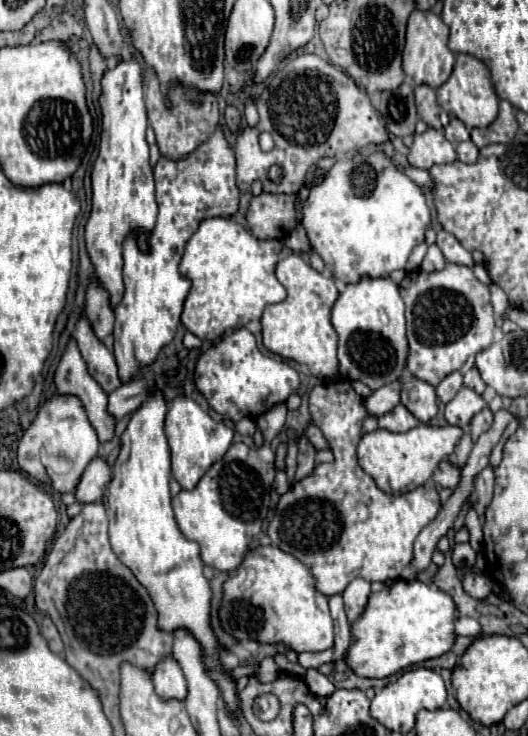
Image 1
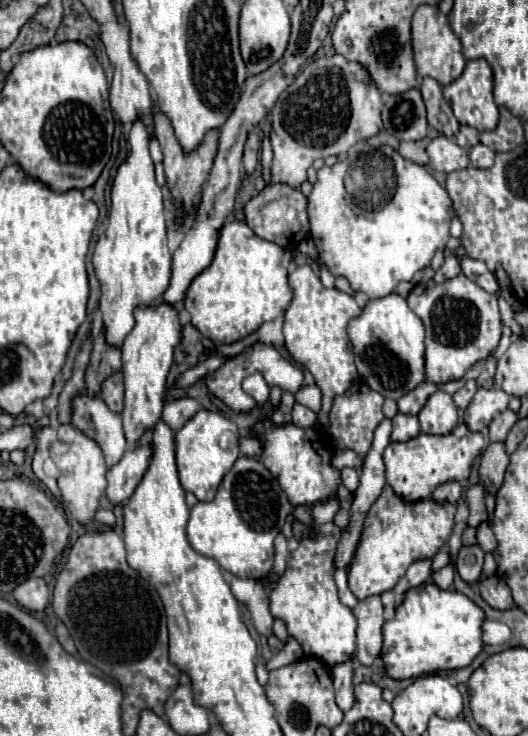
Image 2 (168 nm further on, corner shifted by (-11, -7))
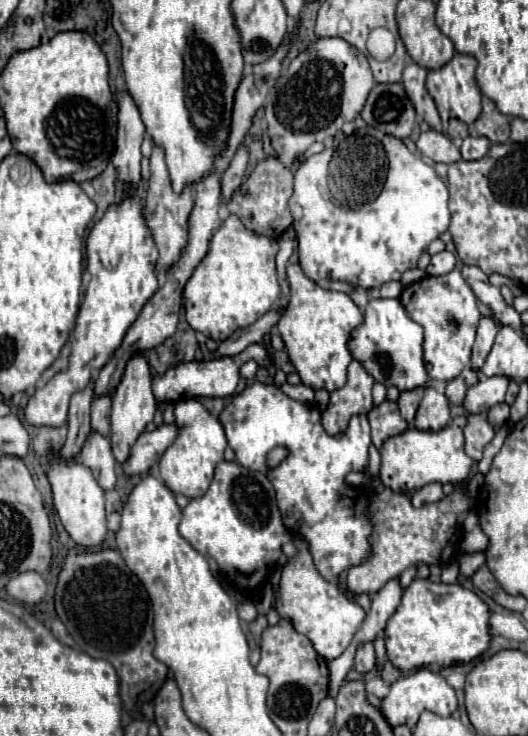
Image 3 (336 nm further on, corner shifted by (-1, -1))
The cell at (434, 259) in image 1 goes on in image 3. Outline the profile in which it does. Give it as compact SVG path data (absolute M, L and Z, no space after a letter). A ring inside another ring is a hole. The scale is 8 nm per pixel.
M439 252L439 254L435 254L433 258L431 258L431 264L427 266L427 274L429 276L441 276L441 274L447 274L449 270L453 270L455 268L455 264L457 264L457 260L455 260L455 254L451 254L451 252Z

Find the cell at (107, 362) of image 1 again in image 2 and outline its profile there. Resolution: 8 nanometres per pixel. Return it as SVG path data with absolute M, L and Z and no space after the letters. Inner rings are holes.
M115 372L101 384L101 398L113 412L123 410L123 372Z

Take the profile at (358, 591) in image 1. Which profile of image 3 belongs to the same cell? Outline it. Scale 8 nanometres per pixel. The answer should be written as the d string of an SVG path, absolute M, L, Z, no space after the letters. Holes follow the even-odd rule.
M367 642L363 646L357 648L357 654L355 654L355 670L359 674L367 674L375 668L377 664L377 656L375 656L375 650L373 650L373 644Z

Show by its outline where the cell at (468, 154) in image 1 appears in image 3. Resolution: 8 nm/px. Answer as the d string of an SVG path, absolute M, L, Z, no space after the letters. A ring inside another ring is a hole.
M467 136L461 146L463 160L479 160L491 148L491 140L485 136Z

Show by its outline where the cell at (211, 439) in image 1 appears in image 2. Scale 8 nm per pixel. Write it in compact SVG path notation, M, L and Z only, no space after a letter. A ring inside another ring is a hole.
M199 410L193 418L185 422L185 426L175 434L177 442L177 470L185 490L193 492L197 500L213 500L217 486L223 476L231 470L233 462L239 456L239 430L237 426L213 412Z

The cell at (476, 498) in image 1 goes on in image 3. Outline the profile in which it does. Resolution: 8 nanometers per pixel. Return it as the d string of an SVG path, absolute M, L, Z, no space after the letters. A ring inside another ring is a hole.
M467 414L465 426L465 450L473 460L481 460L483 448L493 440L493 426L483 414Z

